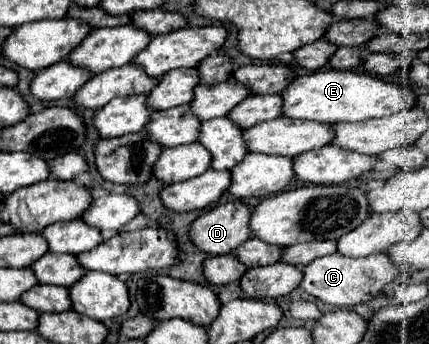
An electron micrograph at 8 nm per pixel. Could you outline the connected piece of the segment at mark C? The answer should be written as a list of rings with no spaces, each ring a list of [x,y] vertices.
[[[334,252],[334,254],[322,256],[322,258],[310,262],[308,266],[302,266],[302,272],[304,272],[304,280],[300,286],[308,294],[312,294],[318,300],[332,304],[332,306],[350,308],[354,304],[370,302],[374,296],[382,294],[382,288],[386,284],[390,284],[396,276],[402,274],[402,268],[398,264],[394,264],[386,252],[372,254],[366,258],[350,258],[350,256]]]

